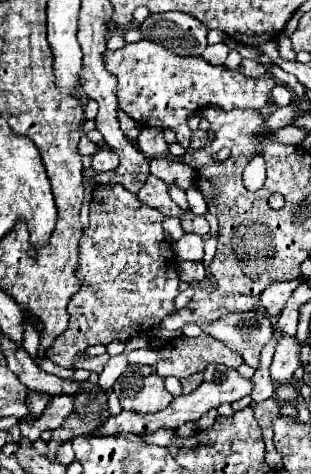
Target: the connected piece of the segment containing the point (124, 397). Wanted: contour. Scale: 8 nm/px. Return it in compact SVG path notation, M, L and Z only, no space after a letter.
M129 364L121 378L113 384L121 408L137 414L155 414L167 408L173 396L163 388L163 378L153 374L151 366Z

